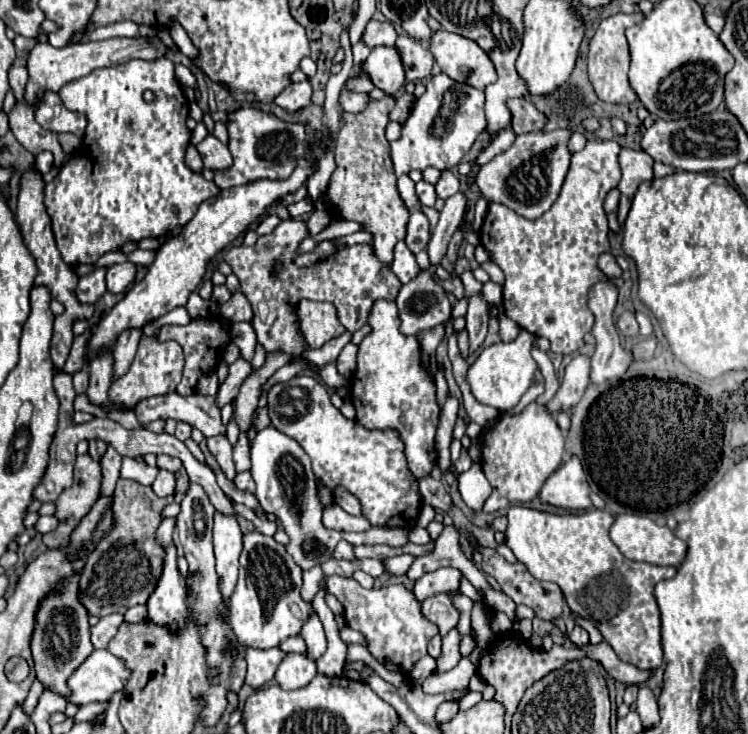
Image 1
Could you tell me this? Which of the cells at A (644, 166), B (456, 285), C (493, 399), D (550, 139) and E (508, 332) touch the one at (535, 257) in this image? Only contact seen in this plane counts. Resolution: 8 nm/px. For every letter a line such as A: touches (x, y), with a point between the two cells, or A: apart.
A: touches (619, 167)
B: apart
C: touches (527, 331)
D: touches (547, 209)
E: touches (513, 320)

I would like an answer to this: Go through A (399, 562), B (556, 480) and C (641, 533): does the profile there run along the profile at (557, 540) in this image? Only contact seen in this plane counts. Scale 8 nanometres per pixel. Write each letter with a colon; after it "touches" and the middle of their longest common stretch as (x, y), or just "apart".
A: apart
B: touches (582, 510)
C: touches (631, 559)

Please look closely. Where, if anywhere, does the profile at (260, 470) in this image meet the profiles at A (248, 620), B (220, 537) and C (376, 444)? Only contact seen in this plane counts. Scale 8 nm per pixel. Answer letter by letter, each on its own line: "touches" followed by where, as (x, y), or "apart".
A: touches (292, 558)
B: apart
C: touches (298, 445)

